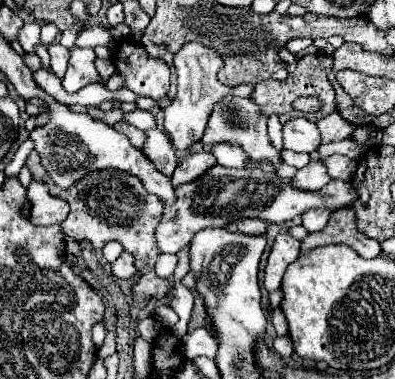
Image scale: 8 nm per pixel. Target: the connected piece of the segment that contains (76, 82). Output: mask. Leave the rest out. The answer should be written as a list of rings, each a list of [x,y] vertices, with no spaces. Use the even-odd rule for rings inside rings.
[[[72,47],[72,57],[70,57],[70,63],[68,63],[68,71],[66,71],[66,77],[62,79],[62,85],[68,93],[76,93],[84,85],[102,81],[96,73],[94,59],[96,59],[94,49]]]

